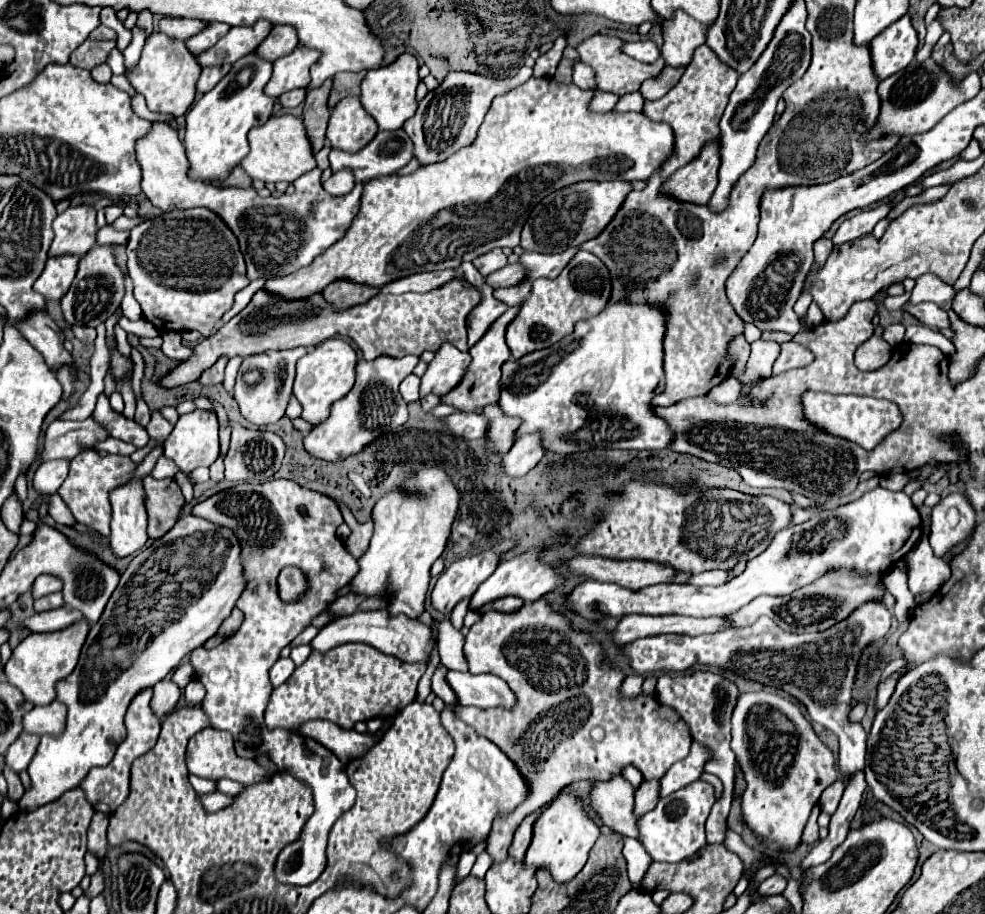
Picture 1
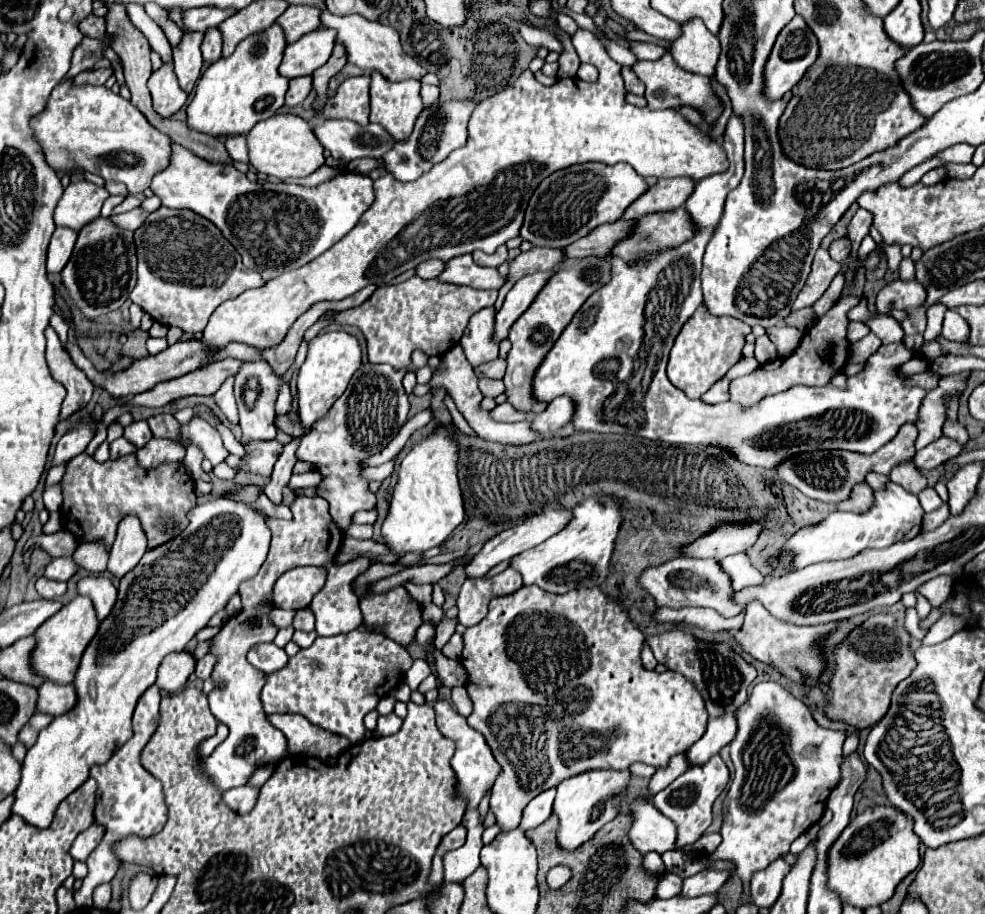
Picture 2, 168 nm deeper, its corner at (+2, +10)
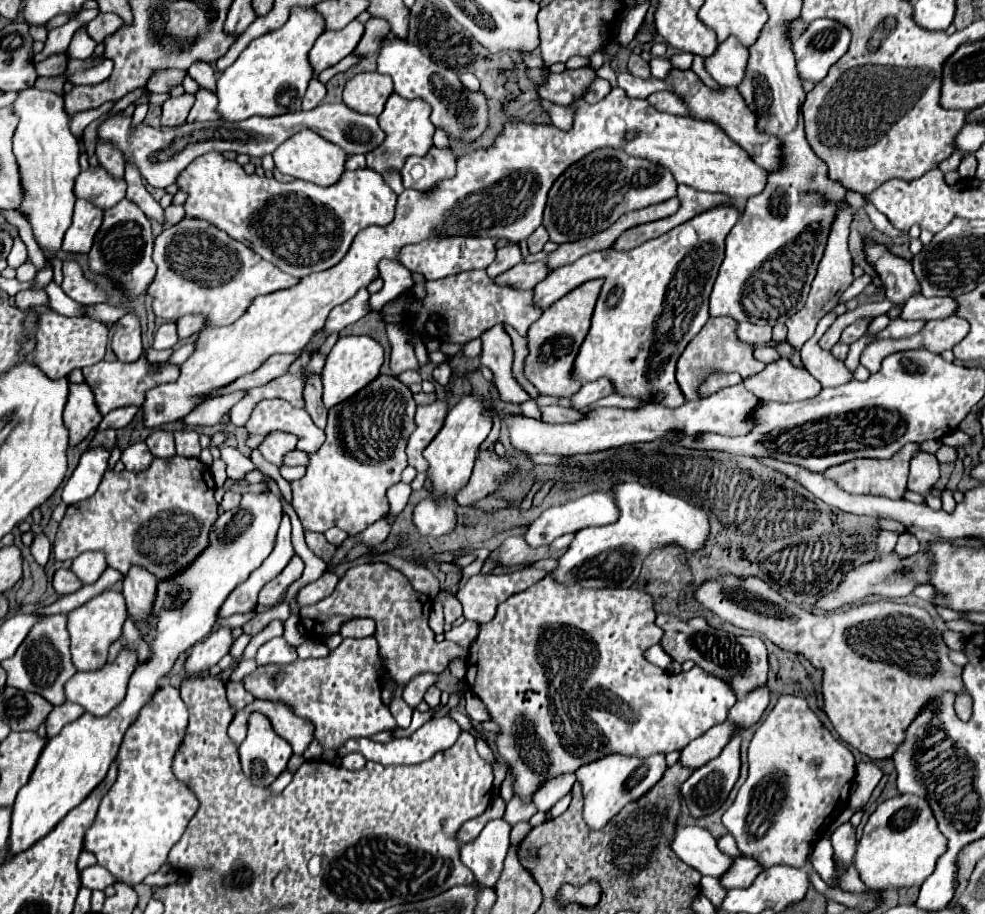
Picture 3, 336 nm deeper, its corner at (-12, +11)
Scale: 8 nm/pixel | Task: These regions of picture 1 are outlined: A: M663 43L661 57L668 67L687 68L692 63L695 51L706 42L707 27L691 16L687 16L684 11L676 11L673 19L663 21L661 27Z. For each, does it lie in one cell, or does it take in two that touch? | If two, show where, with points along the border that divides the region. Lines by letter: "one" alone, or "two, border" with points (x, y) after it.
A: one

